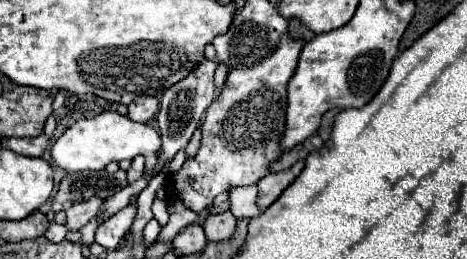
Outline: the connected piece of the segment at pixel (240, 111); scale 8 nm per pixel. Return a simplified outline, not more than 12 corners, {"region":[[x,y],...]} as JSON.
{"region":[[302,43],[228,73],[202,143],[172,175],[200,213],[284,153]]}

